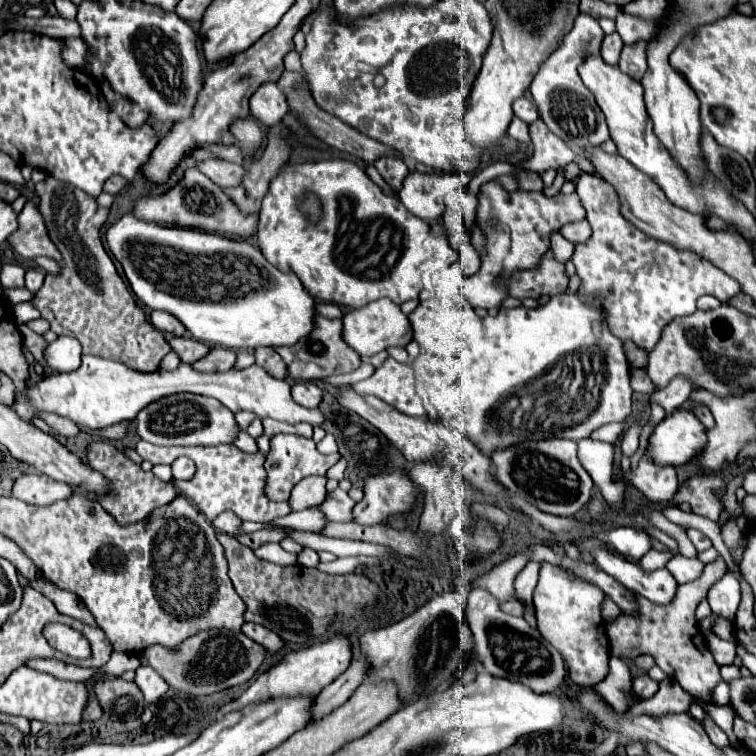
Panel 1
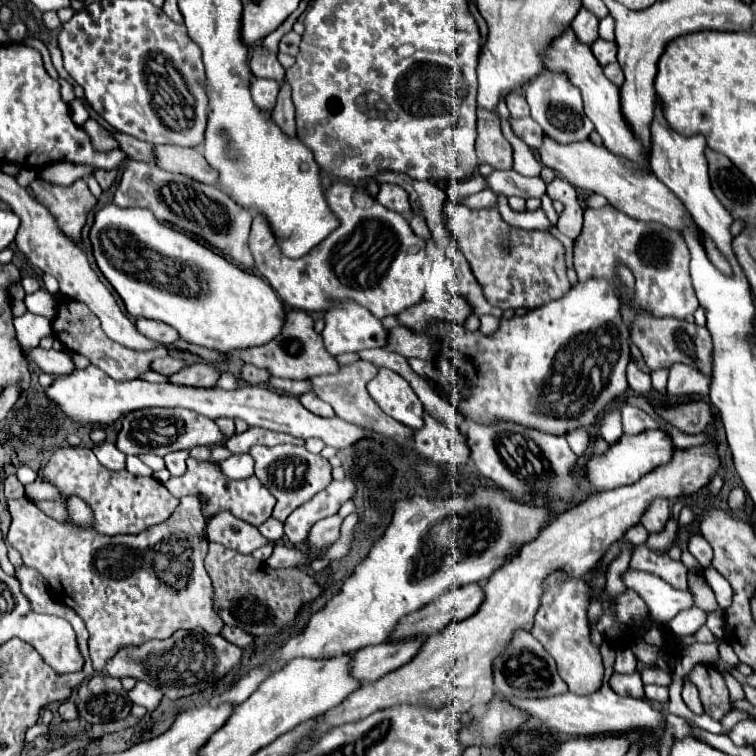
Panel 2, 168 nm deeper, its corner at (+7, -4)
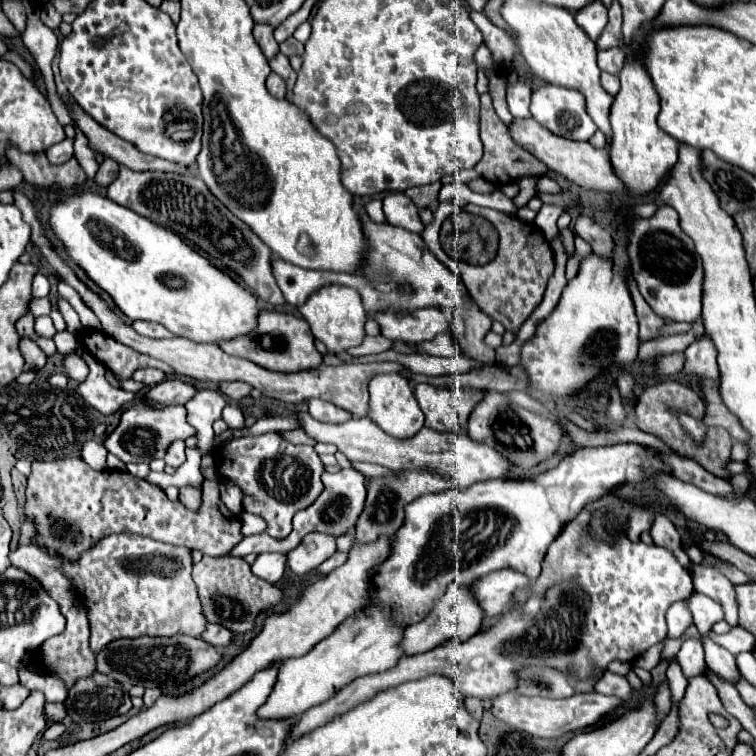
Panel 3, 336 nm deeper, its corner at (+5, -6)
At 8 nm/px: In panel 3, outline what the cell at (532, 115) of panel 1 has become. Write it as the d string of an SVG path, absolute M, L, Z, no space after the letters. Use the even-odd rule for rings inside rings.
M517 82L507 90L507 104L515 118L529 118L529 100L531 100L531 86L525 82Z

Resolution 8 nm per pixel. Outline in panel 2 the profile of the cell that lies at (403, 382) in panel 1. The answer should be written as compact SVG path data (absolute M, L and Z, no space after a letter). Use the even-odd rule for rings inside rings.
M379 368L379 374L367 384L369 394L381 406L381 410L393 420L411 430L423 426L423 404L415 396L413 388L397 372Z

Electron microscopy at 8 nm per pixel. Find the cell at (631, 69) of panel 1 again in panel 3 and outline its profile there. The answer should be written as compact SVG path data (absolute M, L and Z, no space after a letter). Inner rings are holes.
M601 72L601 84L603 84L603 88L605 88L609 94L613 94L613 96L619 92L619 78L613 76L613 74Z

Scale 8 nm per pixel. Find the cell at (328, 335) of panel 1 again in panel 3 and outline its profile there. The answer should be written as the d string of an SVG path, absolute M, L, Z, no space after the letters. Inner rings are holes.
M261 310L259 326L251 336L239 336L239 340L231 340L227 344L217 344L227 354L247 358L255 364L261 364L273 372L303 372L317 370L323 364L323 354L313 346L313 334L307 322L291 312L277 310Z

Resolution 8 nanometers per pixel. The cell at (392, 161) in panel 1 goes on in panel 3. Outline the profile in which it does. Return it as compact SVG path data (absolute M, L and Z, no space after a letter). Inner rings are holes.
M391 192L383 198L383 212L389 224L407 228L411 232L421 234L423 224L419 220L417 206L411 202L411 198L405 192Z

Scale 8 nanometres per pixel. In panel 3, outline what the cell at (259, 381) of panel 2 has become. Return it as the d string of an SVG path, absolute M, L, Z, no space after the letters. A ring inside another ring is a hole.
M235 380L235 382L223 382L223 384L219 386L219 390L221 390L223 394L227 394L229 398L233 398L233 400L243 400L245 396L249 396L249 394L251 394L253 386L251 386L251 384L245 384L245 382Z

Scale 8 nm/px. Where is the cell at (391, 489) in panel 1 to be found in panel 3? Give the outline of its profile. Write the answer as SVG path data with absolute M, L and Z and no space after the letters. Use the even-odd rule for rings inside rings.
M311 532L303 538L295 552L287 554L287 566L297 574L305 576L315 570L321 562L325 562L335 552L335 536L323 532Z

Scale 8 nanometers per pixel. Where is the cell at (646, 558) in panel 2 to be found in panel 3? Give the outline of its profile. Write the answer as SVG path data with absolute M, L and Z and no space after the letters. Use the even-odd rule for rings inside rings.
M613 494L603 496L561 530L547 550L543 572L533 585L529 602L503 616L505 620L495 624L491 632L475 634L465 642L447 640L425 654L405 656L387 672L351 682L343 692L327 700L327 704L299 716L289 730L285 744L299 740L307 732L335 720L335 716L353 710L383 690L431 674L455 680L463 696L493 700L503 692L515 690L515 672L523 668L523 664L543 664L559 668L561 672L573 668L575 676L583 680L595 666L607 668L611 660L633 662L639 658L647 648L667 636L665 614L657 614L657 610L667 610L669 604L687 598L693 592L693 584L687 568L683 568L667 548L631 542L627 536L621 536L615 546L587 544L587 540L583 540L583 524L587 524L591 508L611 504L617 506L619 500Z

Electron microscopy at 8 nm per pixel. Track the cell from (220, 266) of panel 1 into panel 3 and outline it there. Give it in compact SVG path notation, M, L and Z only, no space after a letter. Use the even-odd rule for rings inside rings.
M77 190L73 194L61 196L51 210L49 228L65 244L69 256L87 272L95 284L99 284L113 298L113 302L129 320L159 322L175 336L211 344L251 334L257 328L259 304L249 290L245 290L229 274L221 272L205 256L187 246L175 232L161 228L159 224L115 204L109 198Z

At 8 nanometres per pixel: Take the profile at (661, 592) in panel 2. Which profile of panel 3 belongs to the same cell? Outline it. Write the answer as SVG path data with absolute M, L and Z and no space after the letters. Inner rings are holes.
M693 592L689 598L685 598L685 604L687 604L689 612L693 614L695 626L699 628L699 632L701 632L703 636L711 630L711 626L713 626L717 620L723 618L721 606L719 606L715 600L711 600L709 596L705 596L705 594Z

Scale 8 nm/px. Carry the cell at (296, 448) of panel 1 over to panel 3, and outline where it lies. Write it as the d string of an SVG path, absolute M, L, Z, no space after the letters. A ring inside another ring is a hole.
M277 434L267 436L247 436L233 440L227 448L215 452L215 464L223 478L235 480L243 494L255 500L259 506L243 506L251 514L259 514L267 522L267 534L275 538L285 538L291 532L291 520L295 512L307 508L323 492L321 474L325 464L311 446L295 446Z

